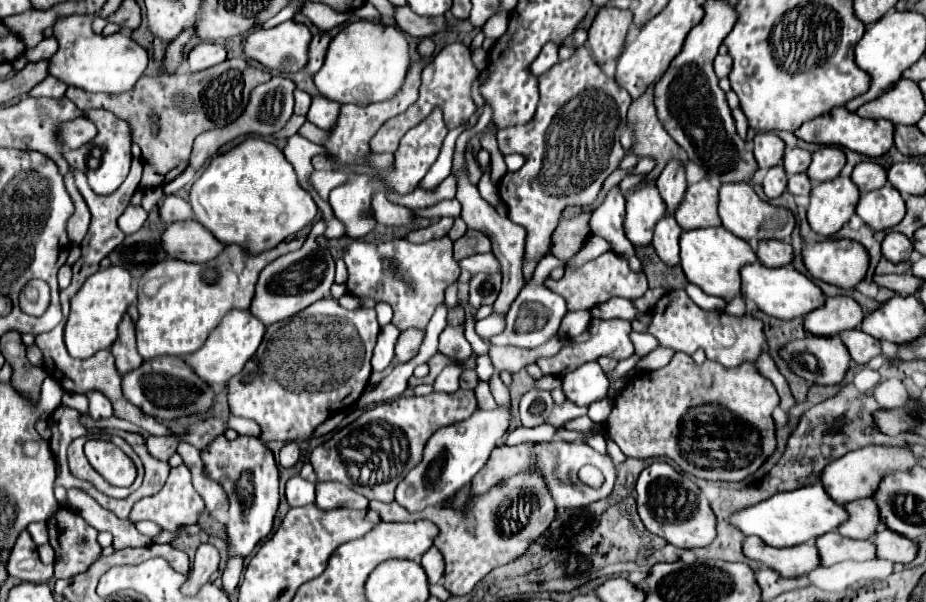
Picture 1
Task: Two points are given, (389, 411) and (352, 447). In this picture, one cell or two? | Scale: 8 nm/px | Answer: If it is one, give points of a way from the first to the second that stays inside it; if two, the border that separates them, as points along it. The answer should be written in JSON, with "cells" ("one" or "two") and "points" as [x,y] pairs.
{"cells":"one","points":[[380,411],[357,425]]}

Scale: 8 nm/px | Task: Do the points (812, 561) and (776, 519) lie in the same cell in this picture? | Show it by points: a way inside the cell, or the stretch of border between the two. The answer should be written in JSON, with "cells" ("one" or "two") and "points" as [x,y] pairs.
{"cells":"two","points":[[747,536],[758,536],[768,546],[776,548],[804,544]]}

